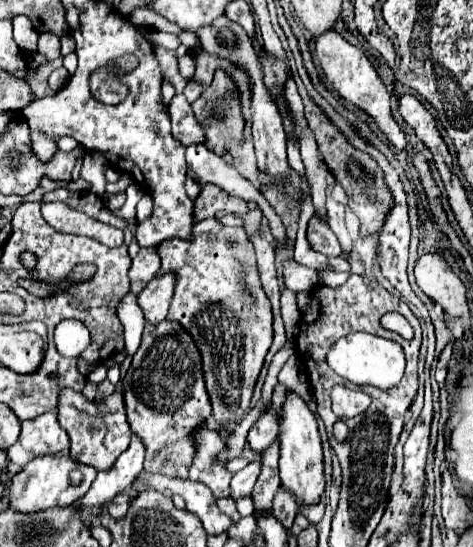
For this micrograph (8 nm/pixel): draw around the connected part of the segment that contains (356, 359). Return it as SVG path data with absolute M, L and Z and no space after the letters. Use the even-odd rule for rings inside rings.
M351 333L351 335L341 337L331 347L331 351L327 353L327 363L337 375L341 375L343 379L351 381L357 387L371 385L371 387L387 391L387 389L399 385L399 381L405 375L405 363L407 361L405 361L403 347L397 341L377 337L371 333Z

